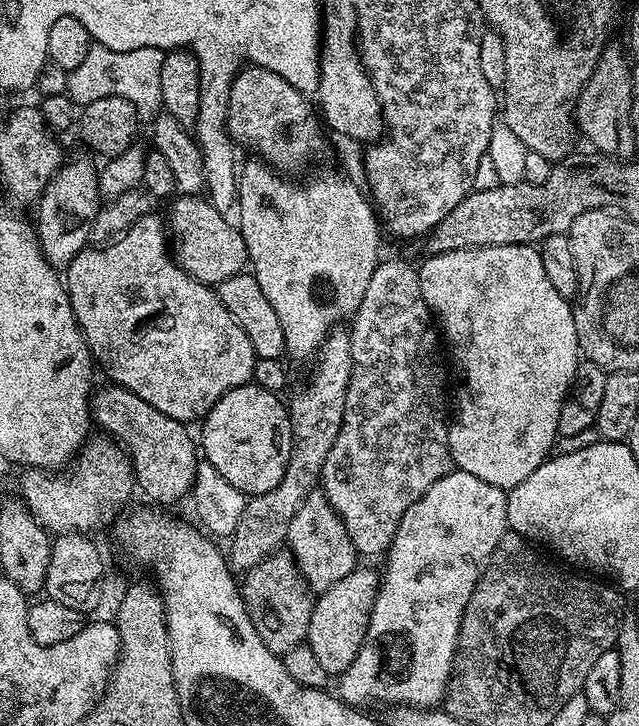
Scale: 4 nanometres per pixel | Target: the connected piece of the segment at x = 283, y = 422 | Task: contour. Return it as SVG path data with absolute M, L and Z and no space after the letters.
M254 382L238 386L222 394L222 398L214 402L207 416L203 417L204 429L201 430L200 436L198 432L198 444L202 449L203 459L210 466L214 466L214 470L218 470L218 474L222 474L226 482L238 486L238 490L242 490L249 498L274 490L274 486L282 482L282 474L286 474L286 462L292 449L292 418L288 415L285 401L280 399L277 393L262 390L262 386Z

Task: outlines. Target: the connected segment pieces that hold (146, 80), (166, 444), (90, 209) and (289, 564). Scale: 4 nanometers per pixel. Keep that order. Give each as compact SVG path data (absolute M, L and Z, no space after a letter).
M93 43L90 54L78 66L78 70L68 73L68 91L66 95L72 103L83 106L98 102L98 98L126 98L134 106L136 119L141 125L151 125L161 115L162 102L162 62L163 48L123 48L110 50L106 46Z
M114 383L107 387L97 387L91 397L92 419L98 428L100 424L101 433L111 436L128 453L139 491L141 488L160 504L172 504L183 496L185 499L191 493L198 463L198 444L193 433L191 436L181 421L154 410L150 402L142 402L138 394L130 394L130 390Z
M91 155L76 156L61 164L60 169L50 178L46 190L35 205L36 237L46 259L57 270L67 269L77 254L89 247L92 224L102 207L100 194L100 173L98 164Z
M277 550L262 562L258 562L258 566L243 573L242 591L250 622L254 622L258 638L266 642L266 650L283 658L286 650L294 650L294 646L307 641L314 593L312 587L304 581L291 552Z

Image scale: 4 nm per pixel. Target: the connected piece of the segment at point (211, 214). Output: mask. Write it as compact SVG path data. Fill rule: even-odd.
M177 195L168 206L166 232L170 237L170 252L180 268L186 270L186 274L198 282L215 286L249 267L246 242L239 227L233 221L231 224L229 217L217 210L211 200L203 195Z

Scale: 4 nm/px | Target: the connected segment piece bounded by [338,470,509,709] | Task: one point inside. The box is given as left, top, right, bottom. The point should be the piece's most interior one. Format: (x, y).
(444, 542)

